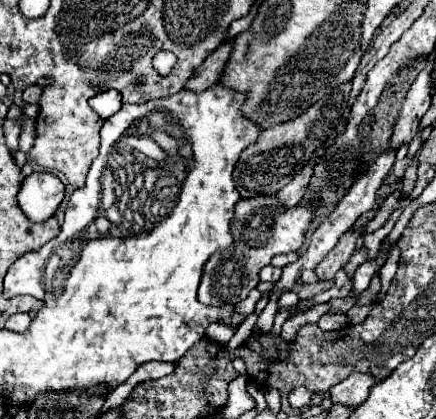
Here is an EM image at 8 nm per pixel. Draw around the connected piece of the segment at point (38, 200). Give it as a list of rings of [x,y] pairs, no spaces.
[[[31,173],[23,179],[17,201],[33,223],[43,223],[55,215],[65,195],[65,185],[51,173]]]

